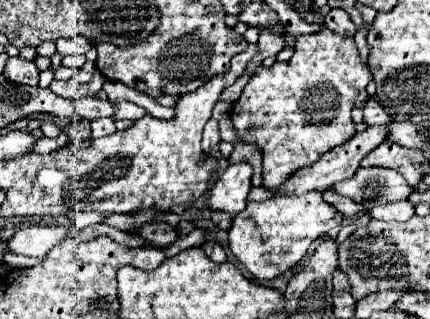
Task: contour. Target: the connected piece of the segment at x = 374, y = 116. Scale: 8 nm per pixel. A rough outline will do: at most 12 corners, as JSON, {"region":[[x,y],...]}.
{"region":[[369,98],[363,108],[367,126],[389,124],[389,114],[375,98]]}

